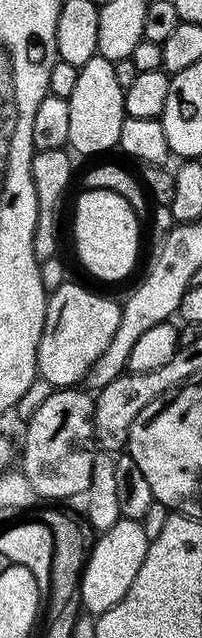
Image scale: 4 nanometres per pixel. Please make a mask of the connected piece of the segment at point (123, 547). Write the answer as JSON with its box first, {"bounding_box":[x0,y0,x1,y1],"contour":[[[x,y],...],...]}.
{"bounding_box":[78,518,150,617],"contour":[[[122,518],[97,539],[100,540],[93,547],[91,544],[87,552],[78,592],[83,610],[92,617],[99,617],[104,611],[118,605],[122,597],[126,597],[130,585],[134,585],[134,577],[138,577],[138,569],[142,569],[142,561],[146,557],[150,542],[141,520]]]}

